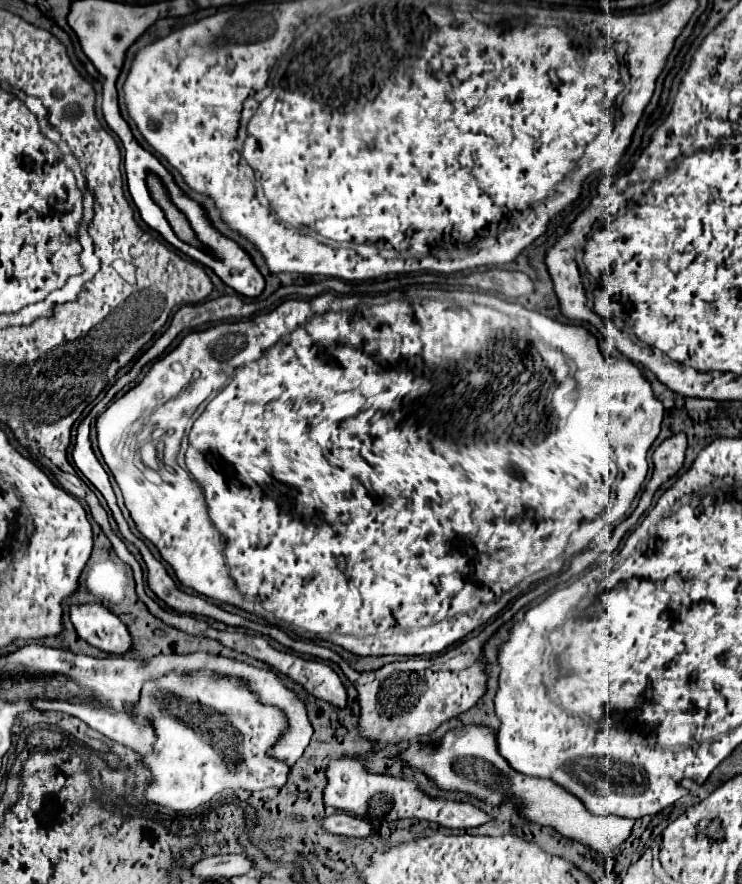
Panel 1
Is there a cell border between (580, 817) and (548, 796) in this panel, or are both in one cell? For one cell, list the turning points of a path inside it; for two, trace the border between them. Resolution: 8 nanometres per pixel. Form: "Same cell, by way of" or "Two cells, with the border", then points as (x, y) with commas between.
Same cell, by way of (562, 813)

